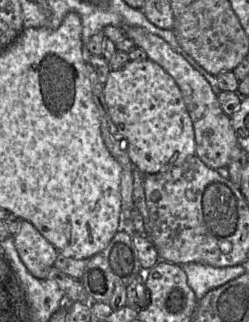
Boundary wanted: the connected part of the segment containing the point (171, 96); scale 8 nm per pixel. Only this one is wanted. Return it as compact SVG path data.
M150 59L128 61L121 69L111 70L104 84L104 97L113 123L131 161L144 174L180 166L188 157L195 155L195 133L181 91L175 82L159 64Z

